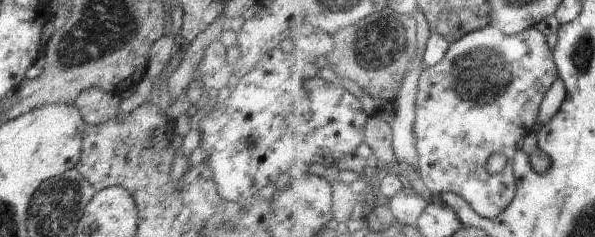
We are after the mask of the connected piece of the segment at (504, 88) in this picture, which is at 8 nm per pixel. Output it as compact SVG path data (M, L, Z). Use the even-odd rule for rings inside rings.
M489 26L467 34L465 38L452 44L447 55L439 63L427 67L420 83L420 94L417 102L418 118L416 121L416 135L418 136L421 177L425 185L437 193L455 192L457 195L462 195L475 208L475 211L478 211L483 217L491 219L499 217L515 201L518 194L518 177L516 176L514 165L519 141L533 132L533 127L538 123L537 119L539 119L539 113L541 113L541 105L545 101L545 95L547 95L547 91L553 87L553 83L559 77L560 71L554 51L551 51L551 47L547 43L547 35L539 29L539 26L530 27L518 34L508 34L495 26ZM495 153L506 155L507 165L500 173L491 174L489 173L489 169L487 169L487 165L489 165L489 159Z

